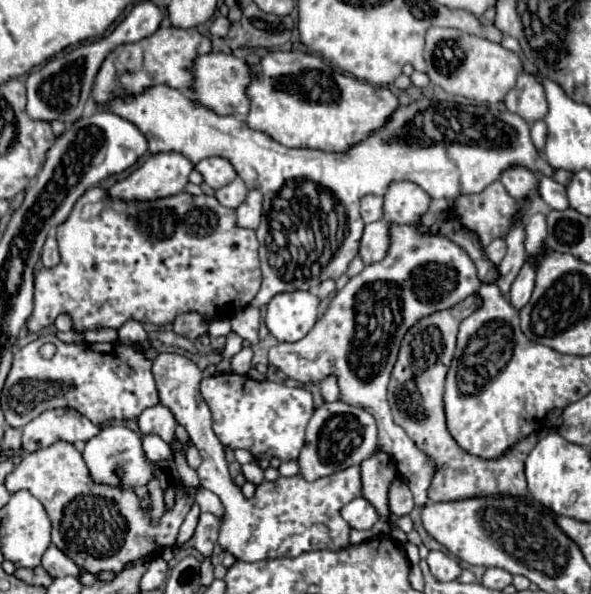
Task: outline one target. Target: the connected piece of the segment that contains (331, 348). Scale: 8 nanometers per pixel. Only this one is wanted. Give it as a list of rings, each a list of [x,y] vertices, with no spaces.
[[[391,226],[391,248],[385,260],[365,266],[365,270],[351,278],[349,284],[337,292],[337,296],[331,300],[329,310],[323,314],[323,318],[317,320],[317,324],[311,328],[311,332],[293,344],[277,344],[269,350],[269,364],[287,374],[289,378],[295,378],[303,384],[307,382],[319,382],[329,374],[339,376],[339,390],[341,400],[349,402],[351,406],[361,406],[367,412],[371,412],[379,426],[379,446],[387,450],[395,458],[397,472],[401,480],[411,488],[415,506],[425,506],[429,502],[427,490],[431,486],[431,480],[437,472],[435,460],[419,450],[415,442],[393,422],[389,404],[387,404],[387,384],[389,376],[399,352],[399,342],[417,320],[421,320],[425,314],[433,314],[437,310],[445,310],[455,306],[457,302],[463,302],[469,294],[477,294],[481,282],[477,278],[477,270],[467,256],[467,252],[457,246],[451,240],[445,240],[445,236],[423,236],[417,234],[415,226]]]

